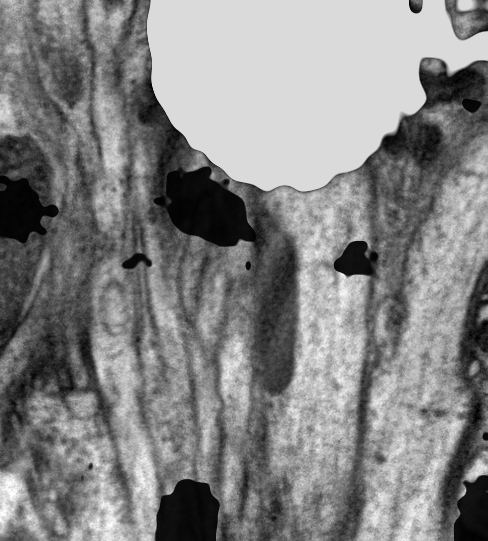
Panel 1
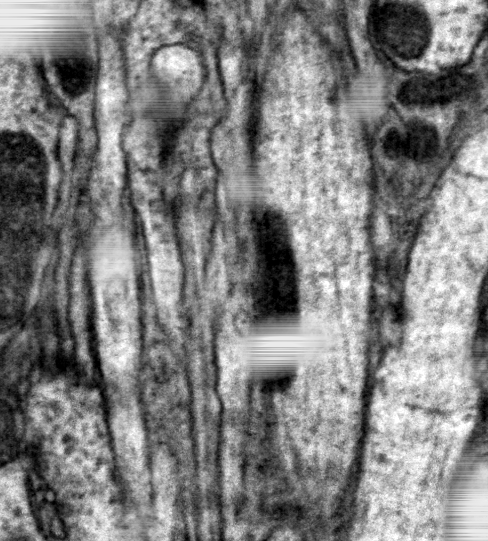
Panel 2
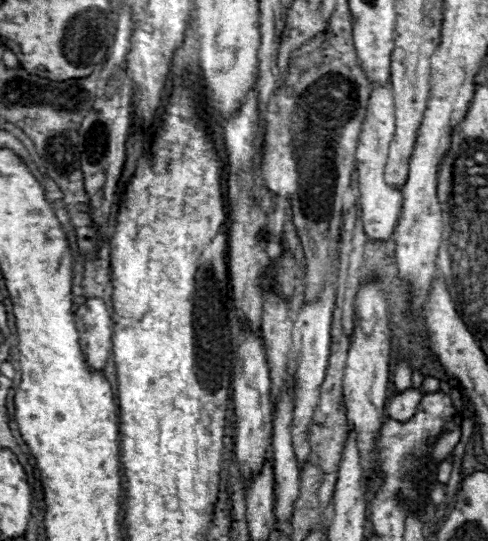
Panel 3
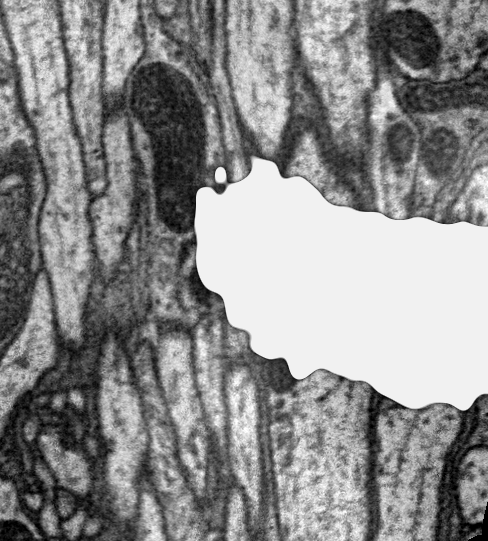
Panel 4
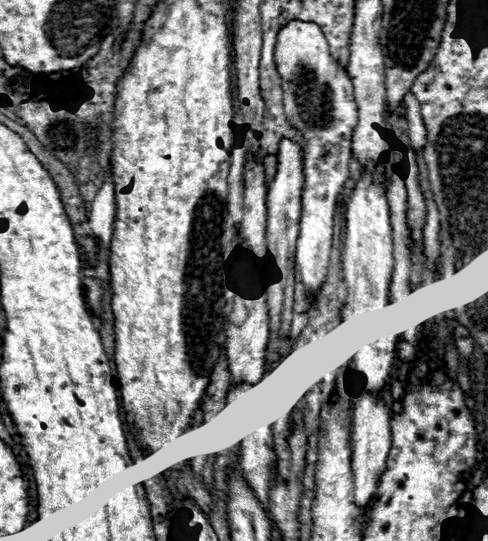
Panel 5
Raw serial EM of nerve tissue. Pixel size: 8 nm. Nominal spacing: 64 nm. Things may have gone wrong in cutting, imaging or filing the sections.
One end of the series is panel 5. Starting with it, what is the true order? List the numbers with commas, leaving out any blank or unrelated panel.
5, 2, 1, 3, 4

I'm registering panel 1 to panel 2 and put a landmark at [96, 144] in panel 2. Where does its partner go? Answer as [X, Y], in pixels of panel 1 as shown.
[97, 149]

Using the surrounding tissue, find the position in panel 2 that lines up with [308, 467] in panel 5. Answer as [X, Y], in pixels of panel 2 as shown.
[187, 435]

